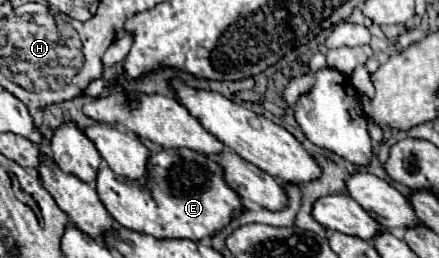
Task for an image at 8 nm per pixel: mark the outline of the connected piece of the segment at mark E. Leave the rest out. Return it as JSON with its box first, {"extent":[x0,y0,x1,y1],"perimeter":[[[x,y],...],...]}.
{"extent":[96,148,244,240],"perimeter":[[[164,148],[148,158],[146,180],[126,180],[102,166],[96,178],[102,204],[124,228],[140,234],[164,238],[204,240],[226,228],[244,212],[240,194],[224,180],[224,168],[216,158],[188,148]]]}

